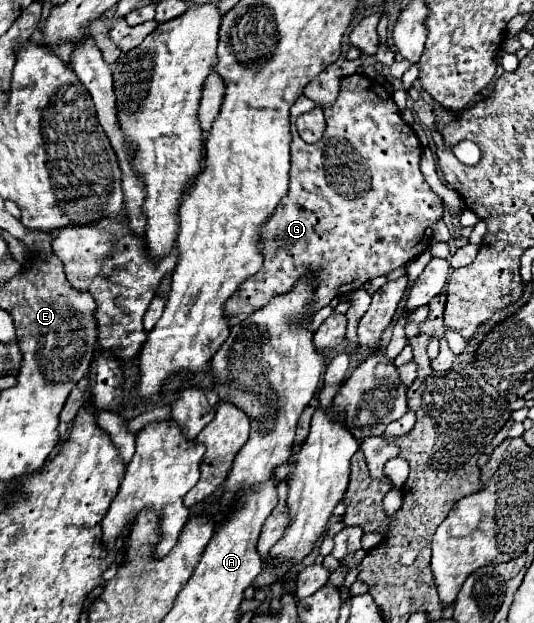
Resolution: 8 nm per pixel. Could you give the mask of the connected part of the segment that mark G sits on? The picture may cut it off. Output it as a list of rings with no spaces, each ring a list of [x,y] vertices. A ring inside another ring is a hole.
[[[365,75],[343,77],[339,99],[335,103],[323,105],[327,129],[321,141],[309,145],[295,131],[295,119],[317,107],[311,99],[301,95],[291,107],[291,171],[293,181],[285,199],[275,209],[275,215],[263,227],[263,267],[247,283],[243,283],[235,294],[225,303],[227,317],[247,317],[255,309],[265,307],[277,293],[287,293],[291,287],[305,275],[315,279],[313,303],[307,315],[317,313],[327,307],[333,297],[347,295],[349,291],[359,289],[363,283],[387,275],[417,255],[421,255],[427,245],[433,241],[433,225],[443,215],[443,203],[437,193],[431,191],[427,181],[419,171],[421,143],[413,129],[401,119],[399,107],[387,93],[387,89]]]

